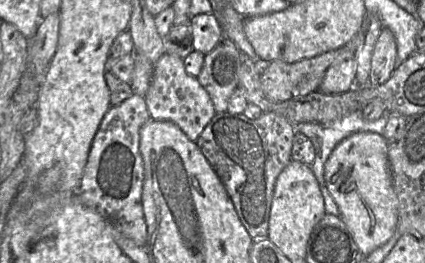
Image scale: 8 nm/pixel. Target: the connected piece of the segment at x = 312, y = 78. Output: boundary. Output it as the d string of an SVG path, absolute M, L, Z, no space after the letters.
M357 36L346 45L313 58L300 60L294 63L278 60L272 61L267 70L260 76L262 90L270 100L276 102L305 97L319 89L326 71L335 61L343 61L354 57L356 49Z

